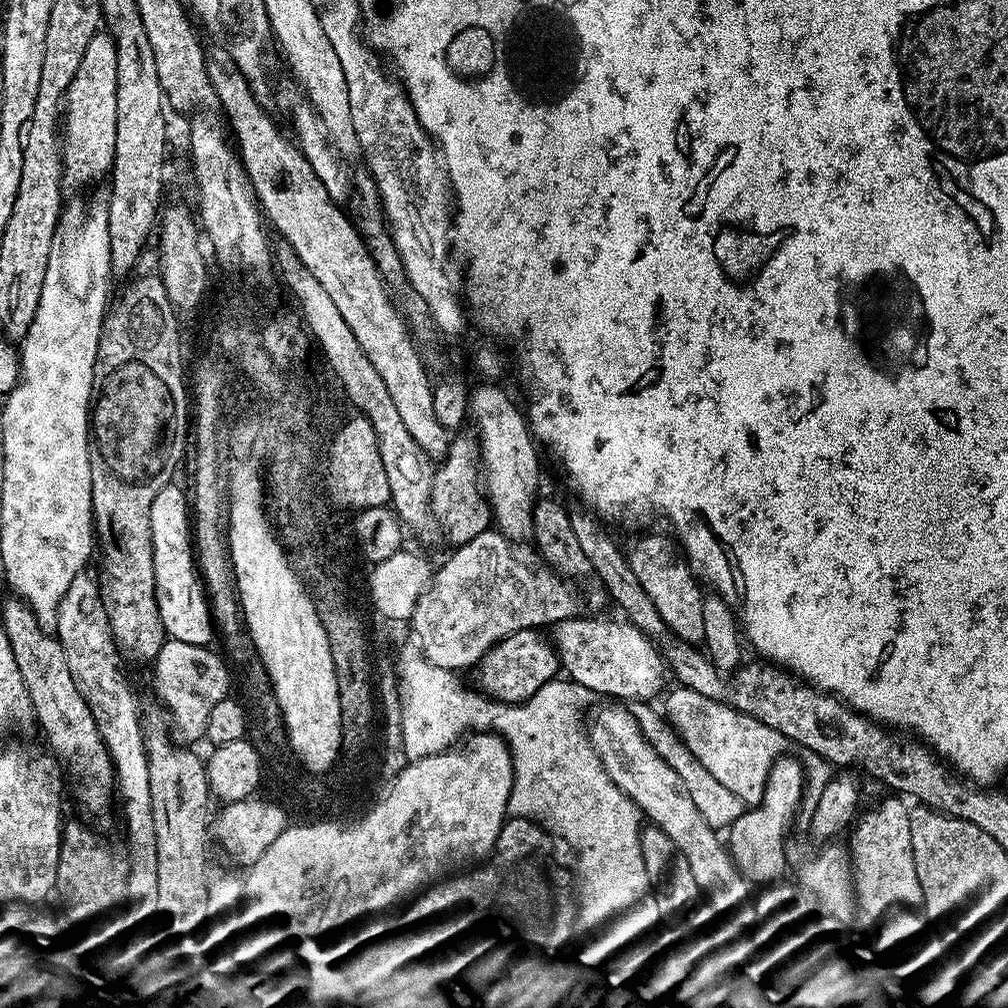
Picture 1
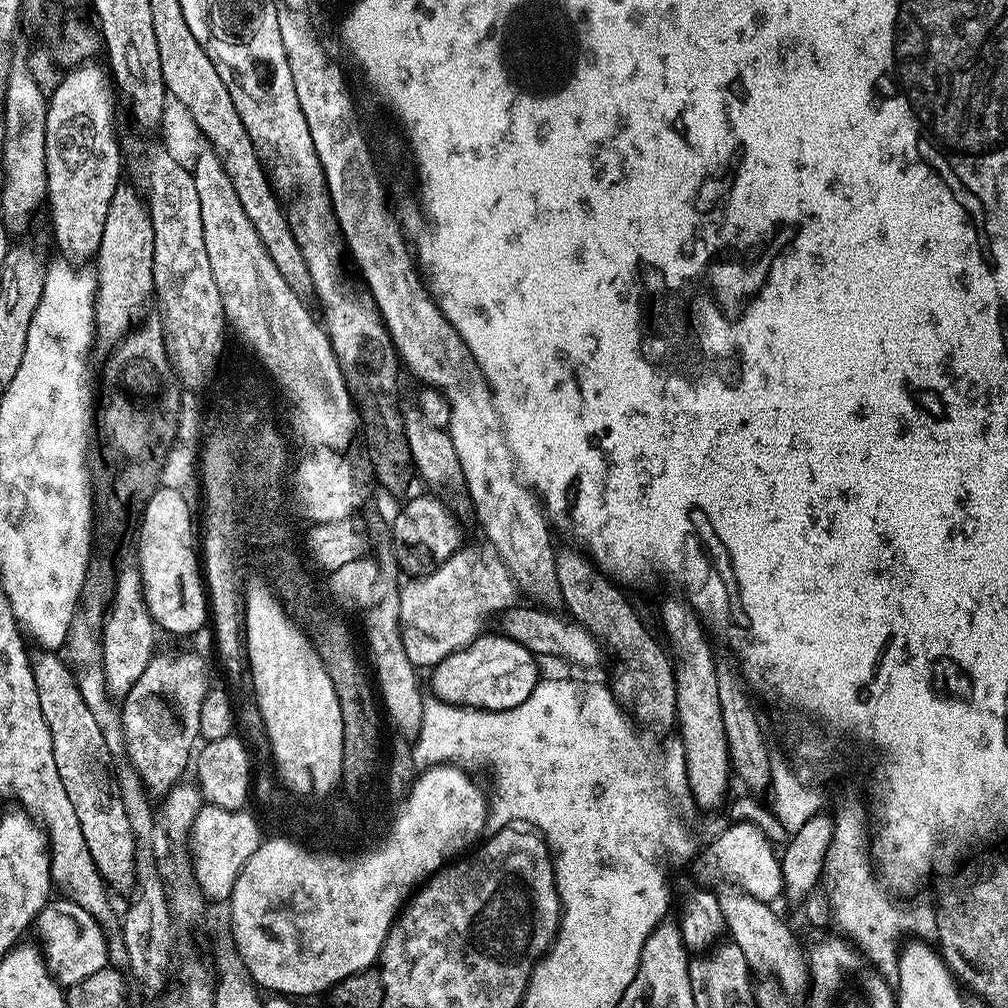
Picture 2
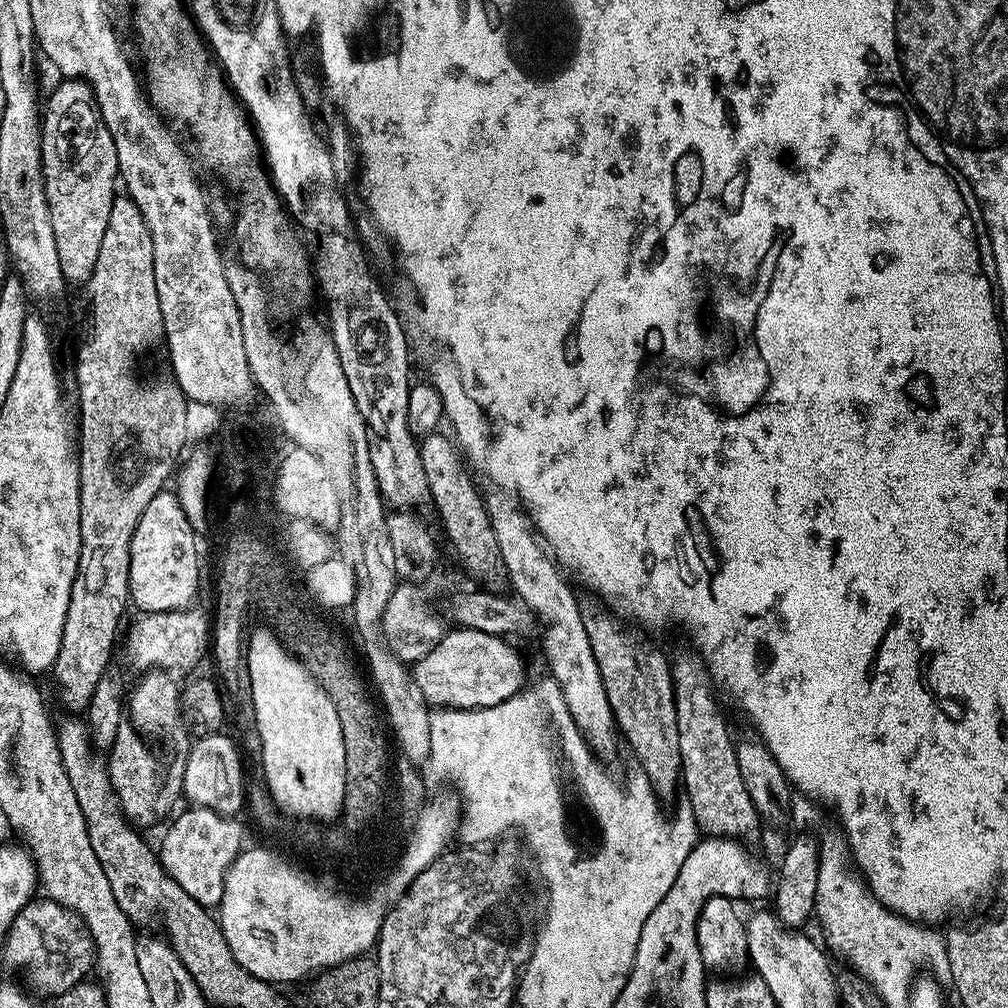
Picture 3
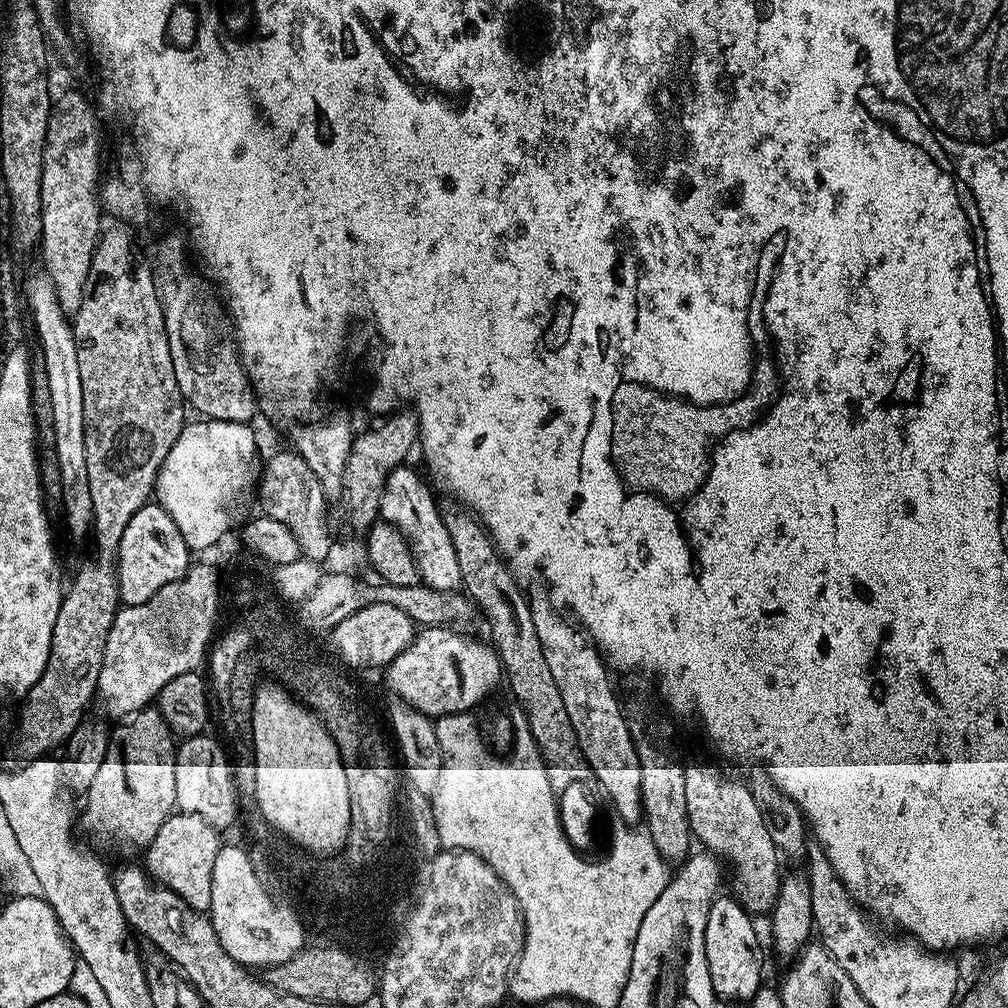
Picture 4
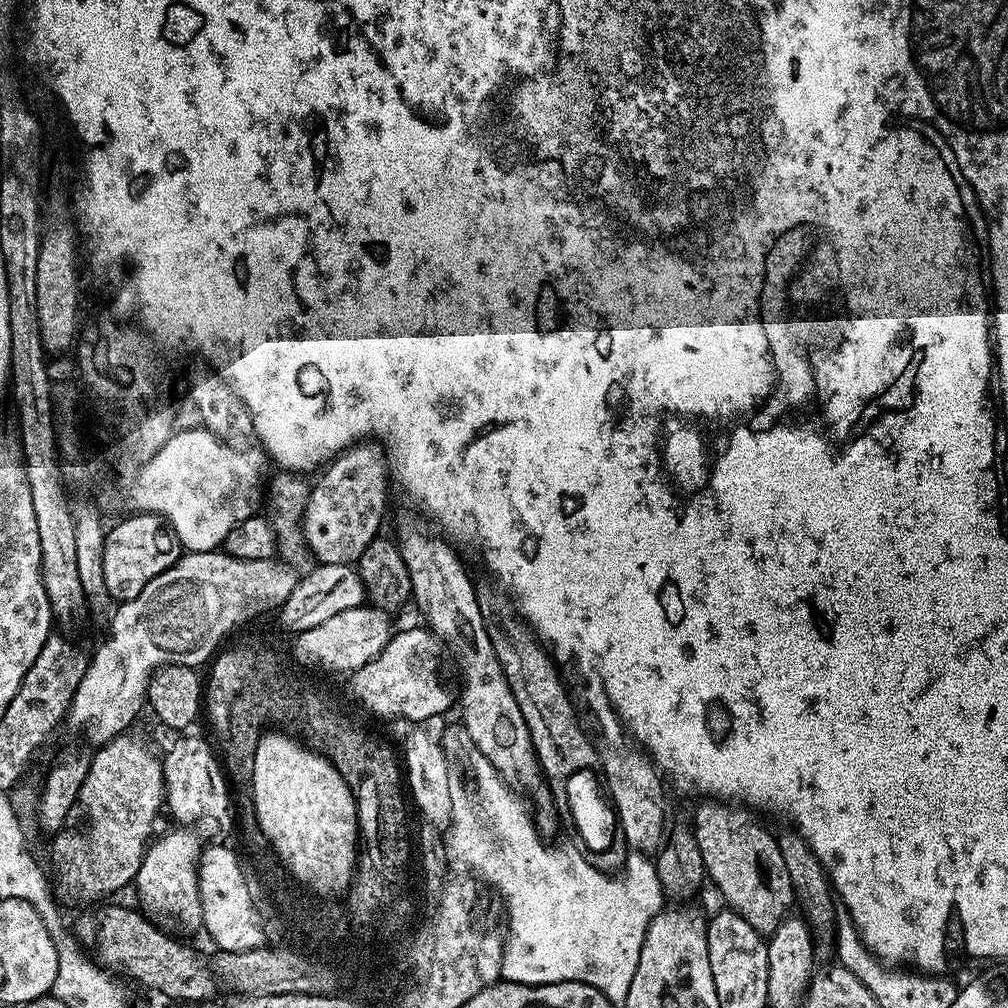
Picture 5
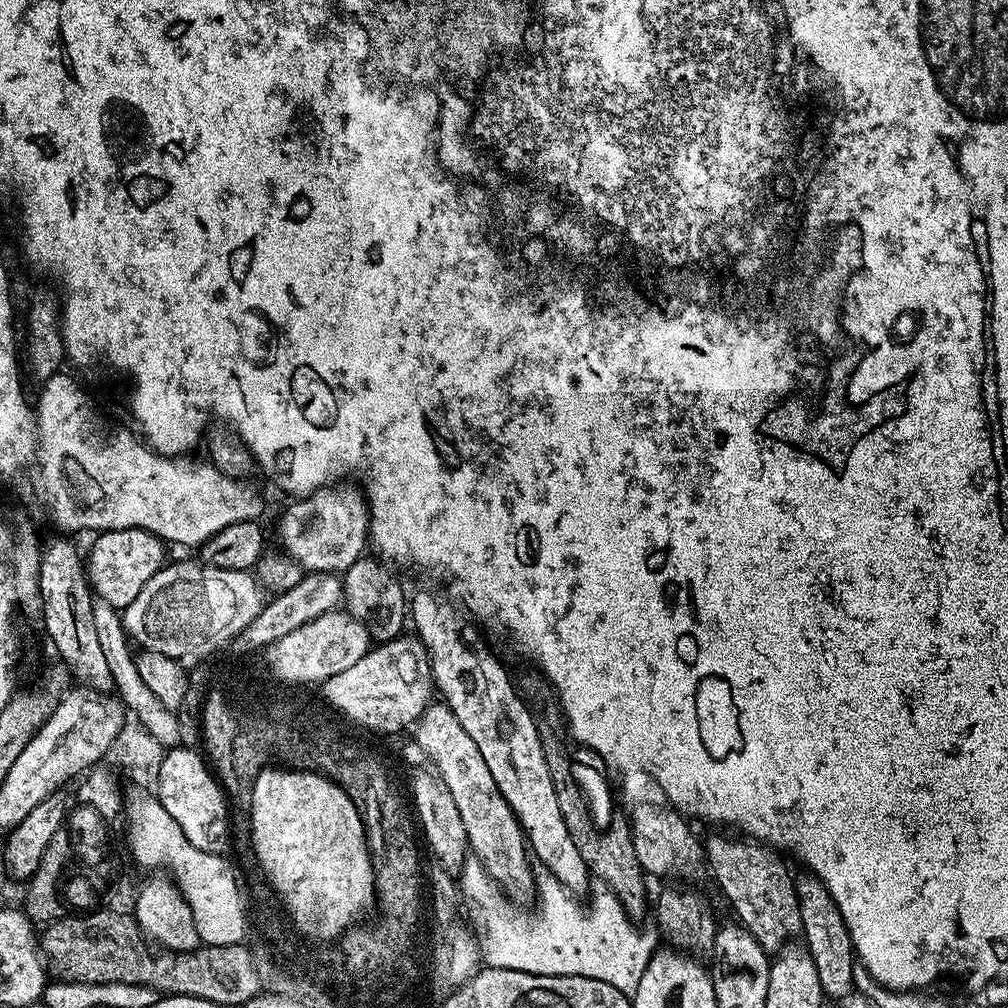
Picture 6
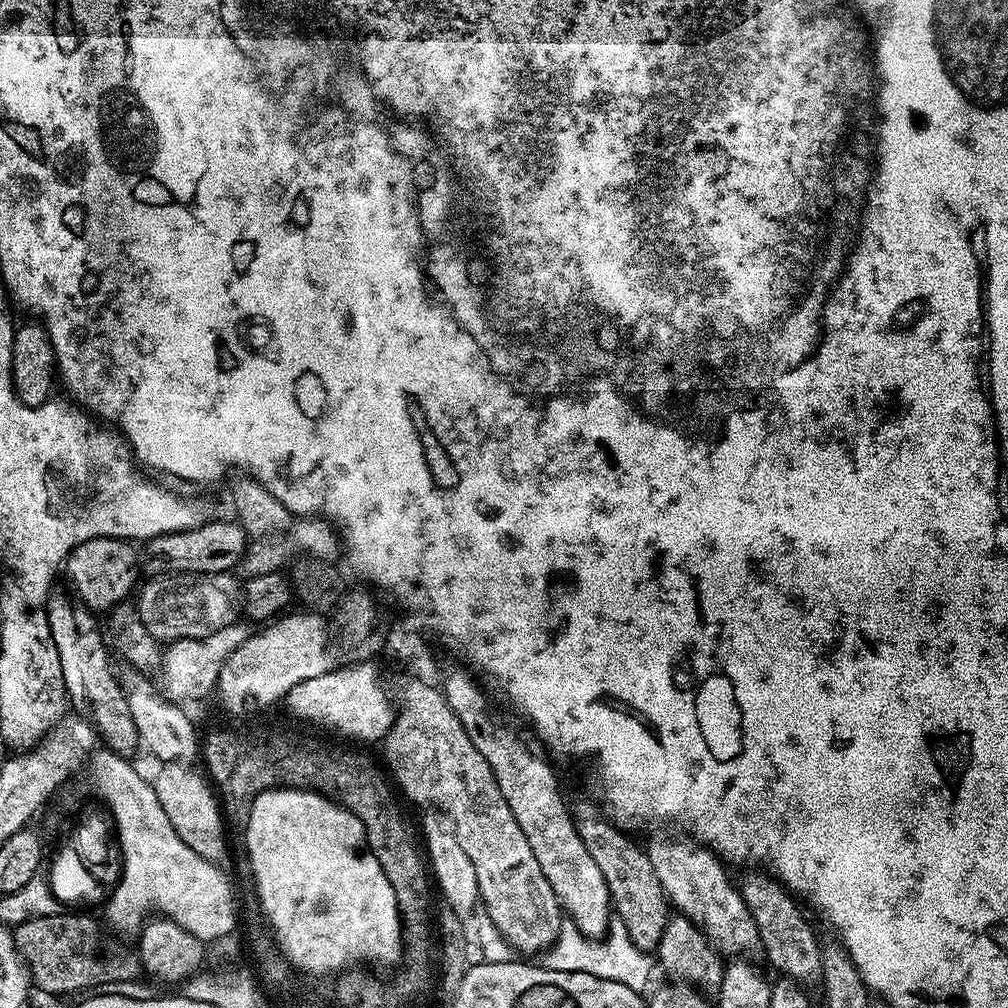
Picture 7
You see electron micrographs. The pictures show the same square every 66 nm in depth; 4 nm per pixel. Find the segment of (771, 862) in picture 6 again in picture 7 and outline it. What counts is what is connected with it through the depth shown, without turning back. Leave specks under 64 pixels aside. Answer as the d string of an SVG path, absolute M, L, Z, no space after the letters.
M760 870L755 871L750 873L744 881L739 881L738 887L756 923L756 929L760 935L760 948L762 949L762 953L764 952L765 958L781 972L779 973L781 977L799 982L804 986L808 986L811 980L812 983L819 981L820 971L822 970L822 958L820 956L822 944L821 941L816 941L816 936L812 933L812 928L808 925L808 920L804 917L803 910L799 908L801 905L798 903L797 897L771 875L765 874Z

